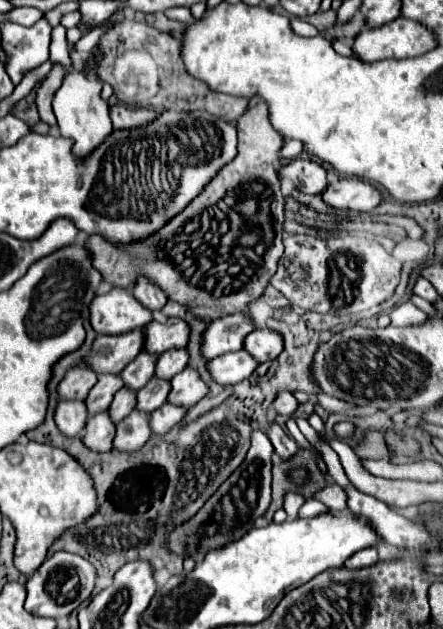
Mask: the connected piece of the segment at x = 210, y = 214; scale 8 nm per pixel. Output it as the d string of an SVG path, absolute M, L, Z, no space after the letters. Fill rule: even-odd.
M260 101L258 105L250 107L238 121L238 155L226 165L222 167L222 171L214 177L214 181L210 185L206 185L206 191L202 191L202 195L198 195L198 199L194 199L194 203L190 203L190 207L186 207L186 211L182 211L182 215L176 215L174 221L170 221L166 227L162 227L162 231L158 231L158 235L154 235L154 239L146 239L146 243L134 243L134 247L126 247L126 251L118 251L118 247L110 247L110 243L106 243L100 235L90 235L88 237L88 243L86 247L90 249L90 253L94 255L94 267L98 267L98 271L102 271L102 277L104 281L116 285L116 287L126 287L126 289L132 289L134 285L134 279L138 275L138 271L142 271L148 279L152 279L154 283L158 283L158 287L164 289L164 293L168 295L168 299L172 301L178 301L182 305L186 305L194 315L198 317L210 317L210 319L218 319L218 317L224 317L224 315L232 315L232 313L248 313L248 303L258 299L264 291L264 287L268 285L270 277L274 275L276 267L278 267L278 261L284 253L284 245L282 245L282 223L284 223L284 197L282 197L282 191L280 191L280 177L278 177L278 169L276 169L276 161L280 159L280 149L282 149L282 133L276 131L268 119L268 105L264 101ZM258 217L258 223L250 223L250 219ZM264 239L264 249L252 249L252 247L244 247L244 243L260 243Z

